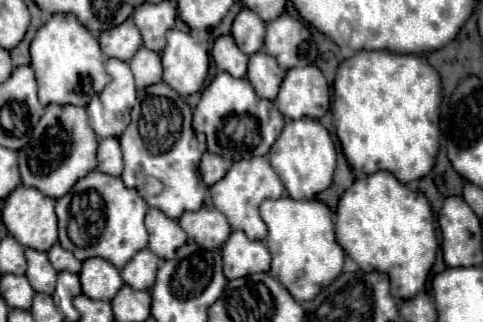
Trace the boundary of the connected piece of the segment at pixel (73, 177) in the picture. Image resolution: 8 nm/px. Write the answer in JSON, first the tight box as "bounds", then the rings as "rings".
{"bounds":[18,103,98,199],"rings":[[[52,103],[52,105],[46,107],[42,119],[34,127],[32,139],[18,151],[18,167],[20,167],[22,183],[26,187],[40,189],[44,195],[50,195],[52,199],[60,199],[62,195],[66,195],[66,191],[70,191],[70,187],[82,175],[88,175],[90,171],[96,169],[96,149],[98,149],[98,137],[94,135],[94,131],[90,133],[86,109],[76,107],[76,105],[56,105],[56,103]]]}

